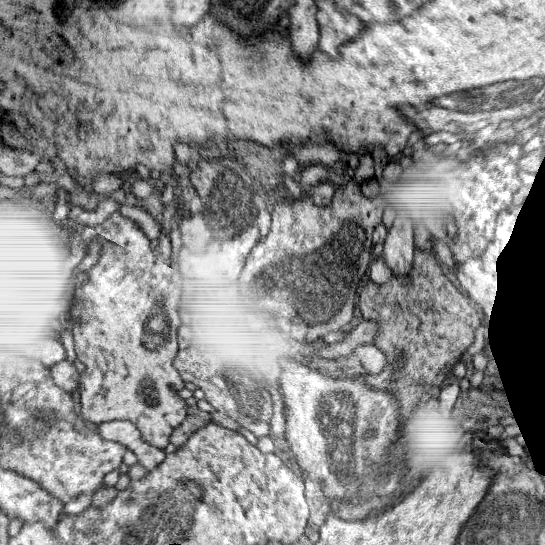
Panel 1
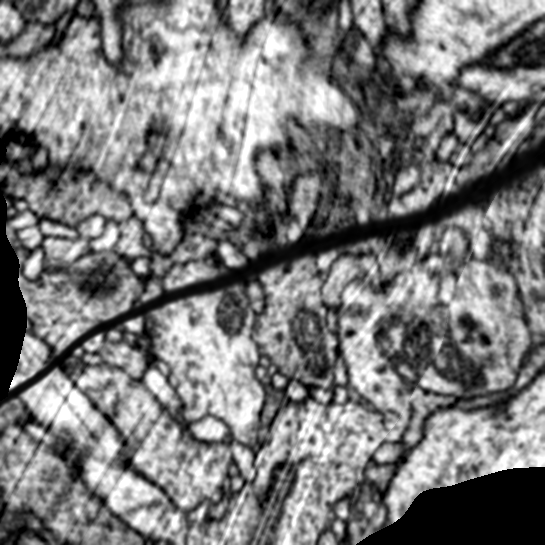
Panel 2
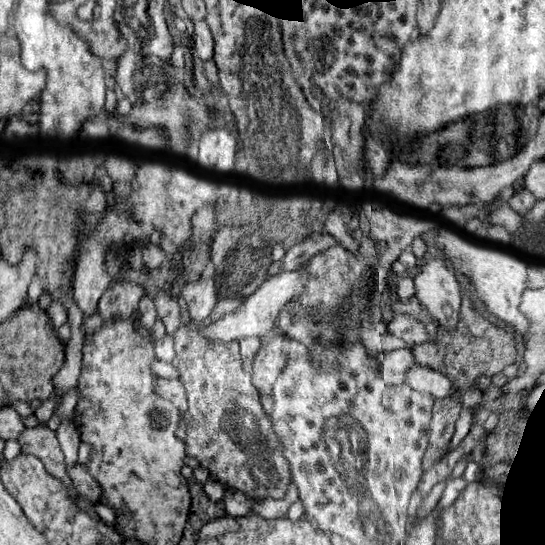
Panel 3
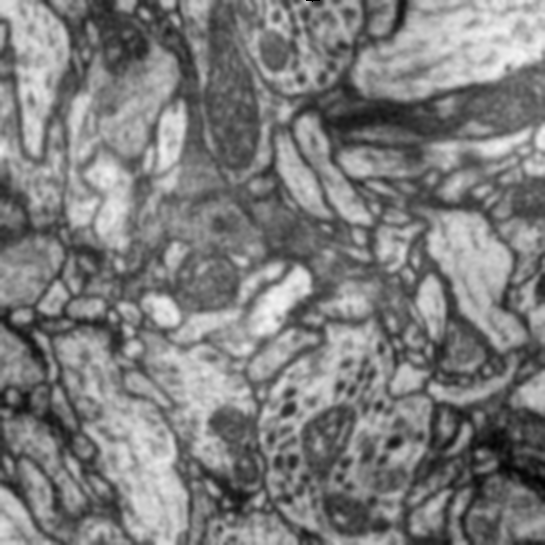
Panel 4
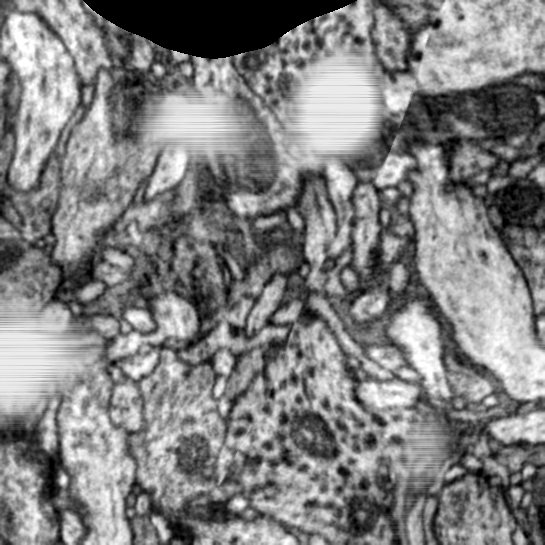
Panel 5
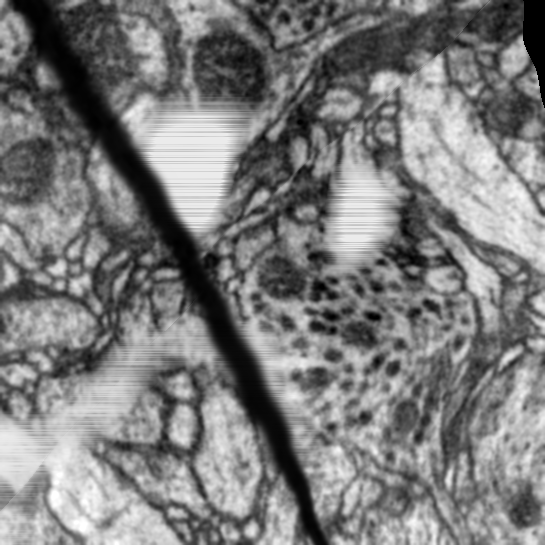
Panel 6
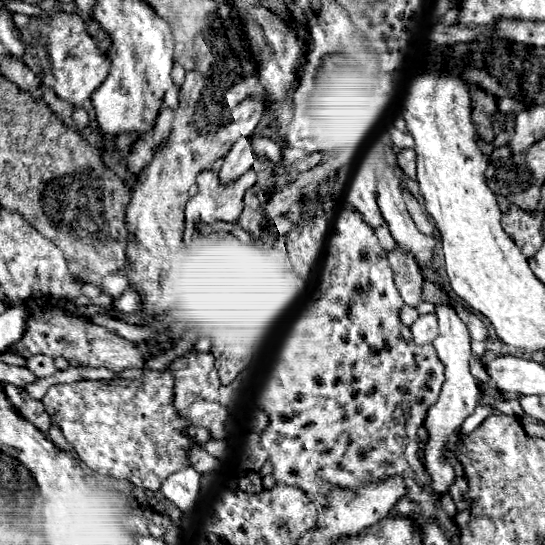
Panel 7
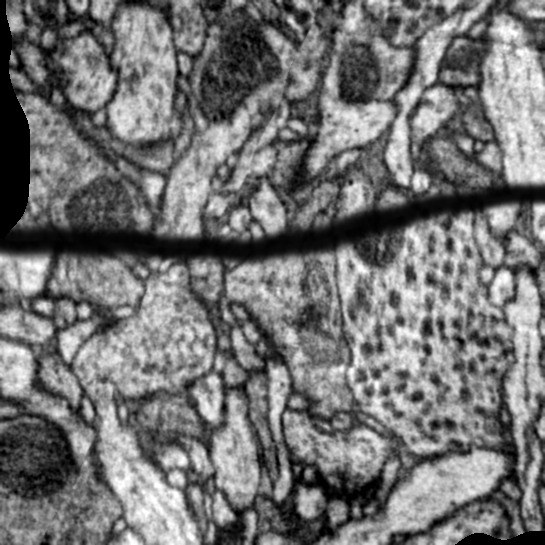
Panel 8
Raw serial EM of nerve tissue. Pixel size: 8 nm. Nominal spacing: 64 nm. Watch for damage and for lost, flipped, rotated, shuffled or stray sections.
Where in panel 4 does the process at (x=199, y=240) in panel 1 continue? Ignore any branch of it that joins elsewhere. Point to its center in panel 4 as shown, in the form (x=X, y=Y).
(x=163, y=309)

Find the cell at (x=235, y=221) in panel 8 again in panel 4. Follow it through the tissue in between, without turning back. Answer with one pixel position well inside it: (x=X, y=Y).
(x=129, y=310)

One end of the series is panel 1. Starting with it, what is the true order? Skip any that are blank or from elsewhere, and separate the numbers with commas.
1, 2, 3, 4, 5, 6, 7, 8

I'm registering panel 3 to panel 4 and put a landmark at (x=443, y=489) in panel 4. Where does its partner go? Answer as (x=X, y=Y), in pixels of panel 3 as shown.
(x=433, y=487)

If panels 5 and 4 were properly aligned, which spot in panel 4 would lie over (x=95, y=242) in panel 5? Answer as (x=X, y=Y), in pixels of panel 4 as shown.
(x=98, y=227)

